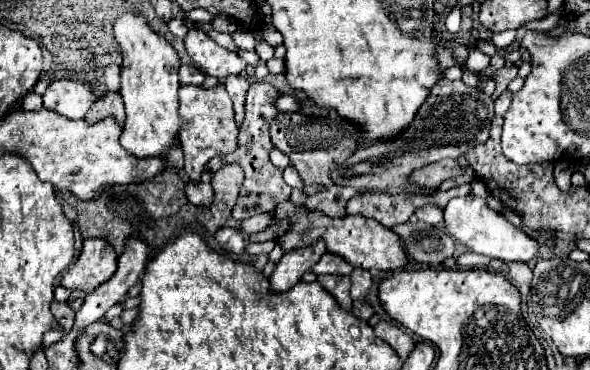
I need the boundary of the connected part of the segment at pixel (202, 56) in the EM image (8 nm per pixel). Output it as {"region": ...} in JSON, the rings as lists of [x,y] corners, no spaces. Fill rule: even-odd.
{"region":[[[198,28],[188,30],[184,44],[194,64],[204,74],[216,76],[220,82],[232,74],[242,74],[246,70],[246,62],[238,54],[218,46],[212,38],[206,36],[206,32]]]}

